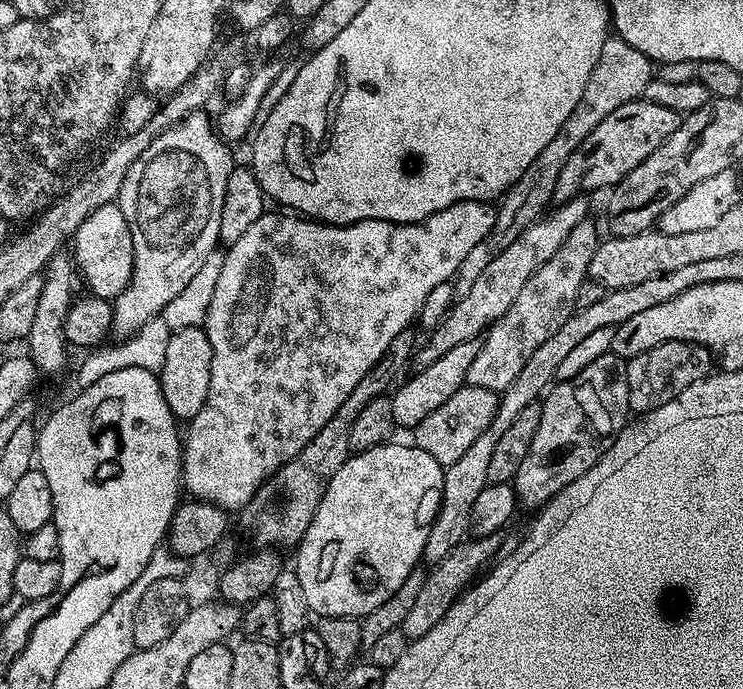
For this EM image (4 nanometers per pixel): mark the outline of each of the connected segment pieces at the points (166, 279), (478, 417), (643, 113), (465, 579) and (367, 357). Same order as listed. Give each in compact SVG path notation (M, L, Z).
M207 111L191 112L177 124L160 132L146 146L143 154L126 170L118 203L130 226L134 246L132 280L112 301L112 336L132 337L150 319L159 317L165 306L174 302L186 290L190 278L198 274L202 262L220 244L222 198L226 198L226 178L232 173L234 161L228 153L229 145L221 140Z
M465 383L448 401L442 402L442 406L434 410L434 414L429 414L427 418L422 418L422 422L418 422L414 429L415 447L426 450L426 454L430 454L430 458L434 458L434 462L442 466L458 462L458 458L462 458L462 454L466 454L466 450L474 446L474 441L482 435L482 430L486 430L490 422L494 422L499 405L497 393L482 386Z
M643 98L618 106L618 110L614 110L614 114L606 114L606 118L586 134L578 150L570 154L552 191L553 201L573 200L581 194L593 194L599 188L615 188L626 174L630 174L630 170L634 170L634 166L646 162L646 158L650 158L650 154L654 154L654 150L658 150L674 130L678 130L681 119L681 113L666 110L666 106L654 106L654 102Z
M495 532L489 536L477 536L467 542L458 545L457 548L442 562L435 565L425 575L422 591L418 594L418 599L414 602L414 607L410 609L410 614L406 614L406 622L400 624L400 629L404 632L404 637L409 641L422 638L433 626L441 620L450 610L450 606L460 599L462 593L481 575L483 566L487 560L497 559L500 547L505 537L500 532Z
M478 200L446 206L446 210L438 210L438 214L417 224L391 224L385 220L363 220L357 224L326 224L300 214L280 212L265 211L264 215L258 218L258 222L254 222L254 226L249 226L246 234L238 238L238 242L227 245L223 253L222 274L218 274L218 283L214 285L214 298L210 298L208 317L203 322L212 347L210 390L206 394L202 410L198 410L193 420L187 421L188 433L185 431L182 436L182 488L189 497L225 510L240 510L244 505L251 504L256 491L282 465L289 464L300 453L302 446L306 446L306 442L310 442L310 438L314 438L314 434L318 434L318 430L322 430L322 426L326 426L326 422L334 418L334 410L338 410L338 406L346 402L350 390L354 390L354 386L358 386L358 382L362 382L362 378L366 378L366 374L376 365L378 358L386 354L386 346L390 346L390 342L394 342L398 334L409 331L408 323L419 317L430 290L455 277L456 271L462 266L462 258L466 258L466 254L470 254L470 250L474 250L474 246L478 246L478 242L482 242L486 234L492 232L496 221L496 208L491 203Z

